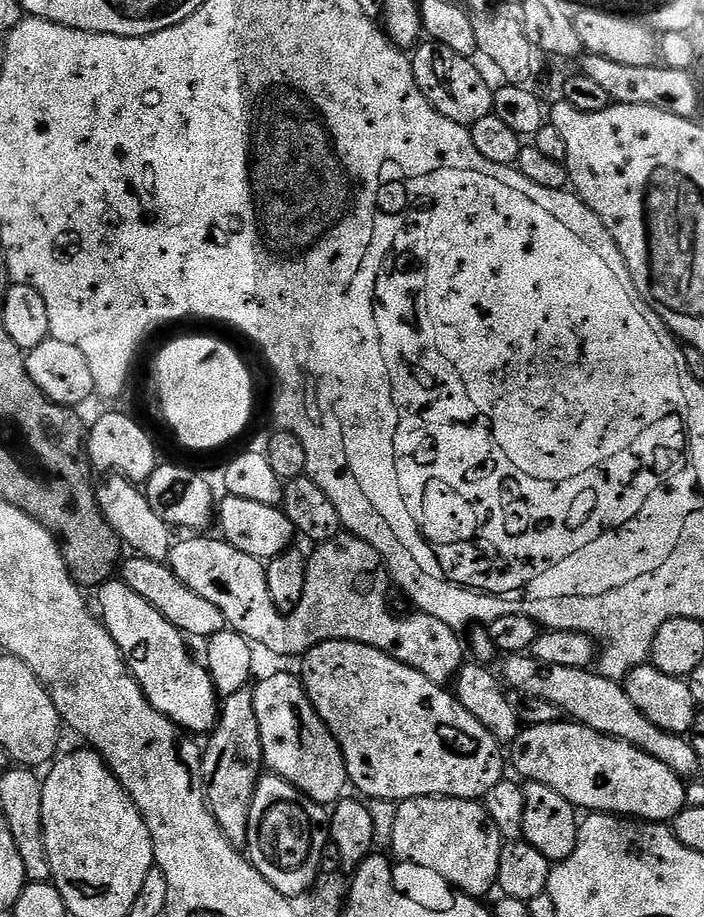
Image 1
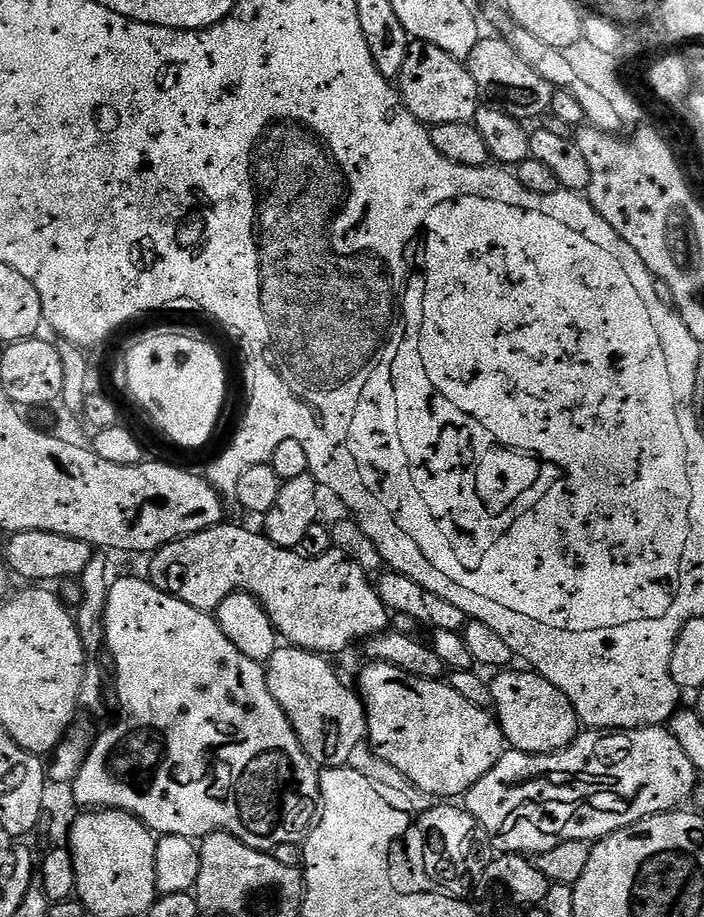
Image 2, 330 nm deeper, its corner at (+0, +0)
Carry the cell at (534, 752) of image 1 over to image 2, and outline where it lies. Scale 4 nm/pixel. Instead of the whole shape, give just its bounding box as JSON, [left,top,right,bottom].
[490,671,582,756]

